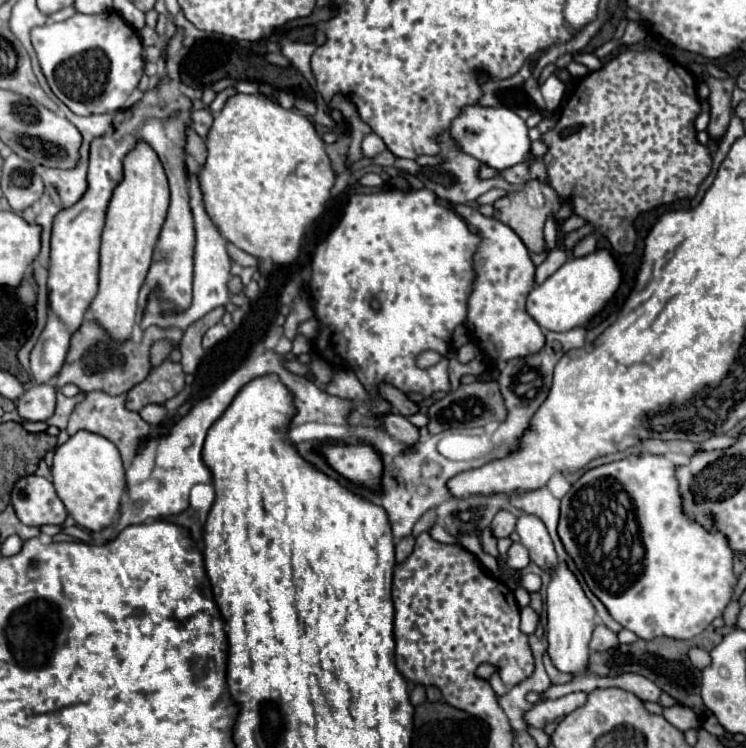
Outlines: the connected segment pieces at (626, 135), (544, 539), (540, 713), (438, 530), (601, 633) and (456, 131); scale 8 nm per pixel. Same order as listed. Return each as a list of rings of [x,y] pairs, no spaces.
[[[655,49],[623,51],[605,63],[603,69],[581,79],[555,129],[541,139],[549,145],[543,163],[549,171],[549,183],[565,203],[571,203],[575,215],[597,227],[597,233],[581,239],[573,257],[585,257],[595,251],[597,235],[605,235],[617,253],[631,253],[635,247],[633,221],[639,213],[679,199],[695,197],[699,185],[711,171],[711,153],[697,141],[695,117],[701,113],[697,97],[697,79],[679,63],[667,59]]]
[[[521,515],[517,521],[517,533],[521,537],[521,543],[527,547],[531,561],[537,567],[541,567],[543,571],[553,571],[557,567],[557,553],[539,517]]]
[[[583,691],[569,693],[569,695],[559,697],[559,699],[547,699],[547,701],[535,705],[533,709],[529,709],[525,713],[525,721],[531,723],[533,727],[543,729],[547,723],[555,721],[557,717],[569,715],[573,709],[581,707],[585,701],[587,701],[587,693],[583,693]]]
[[[435,523],[433,525],[433,529],[429,531],[431,533],[431,537],[435,539],[435,541],[439,541],[439,543],[451,543],[451,545],[461,545],[461,541],[457,539],[457,537],[453,537],[453,535],[449,535],[445,529],[443,529],[443,525],[441,523]]]
[[[599,623],[593,631],[593,639],[591,639],[591,651],[605,651],[619,645],[617,641],[617,633],[613,633],[611,629],[607,629],[603,623]]]
[[[469,107],[469,113],[463,109],[461,115],[451,123],[451,135],[461,143],[461,149],[481,163],[503,171],[509,169],[521,161],[531,151],[531,139],[529,139],[529,129],[525,121],[513,113],[511,109],[489,109],[489,107]]]

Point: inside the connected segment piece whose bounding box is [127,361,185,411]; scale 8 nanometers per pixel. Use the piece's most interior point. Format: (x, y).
(167, 380)

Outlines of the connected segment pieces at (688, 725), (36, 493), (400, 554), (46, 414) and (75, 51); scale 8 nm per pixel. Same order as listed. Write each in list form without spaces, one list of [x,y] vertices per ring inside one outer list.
[[[673,705],[669,709],[663,711],[663,717],[675,725],[679,731],[687,731],[687,729],[699,729],[701,727],[701,721],[699,717],[689,709],[689,707],[683,707],[683,705]]]
[[[39,475],[21,477],[15,483],[11,491],[11,505],[19,521],[33,527],[61,525],[67,517],[65,505],[57,497],[53,483]]]
[[[409,535],[409,537],[405,537],[405,539],[401,539],[401,541],[397,543],[397,547],[395,547],[395,553],[397,553],[397,563],[403,563],[403,561],[411,555],[413,547],[415,547],[415,539],[413,539],[411,535]]]
[[[33,385],[15,401],[17,413],[23,421],[47,421],[55,413],[55,395],[53,385]]]
[[[117,11],[99,15],[75,13],[67,21],[41,25],[33,29],[31,43],[51,91],[75,115],[119,111],[143,75],[141,39]]]

